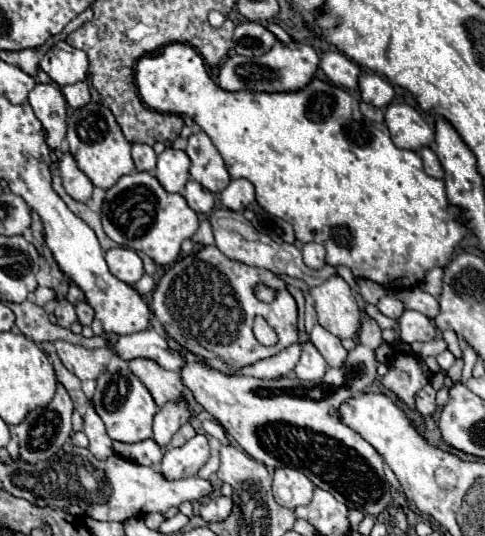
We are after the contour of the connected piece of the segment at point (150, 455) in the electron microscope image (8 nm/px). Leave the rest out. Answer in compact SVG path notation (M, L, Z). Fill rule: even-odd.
M154 438L136 442L136 444L114 442L114 452L126 460L132 460L132 462L138 462L144 466L156 466L156 464L160 464L160 460L164 456L162 448L154 442Z

